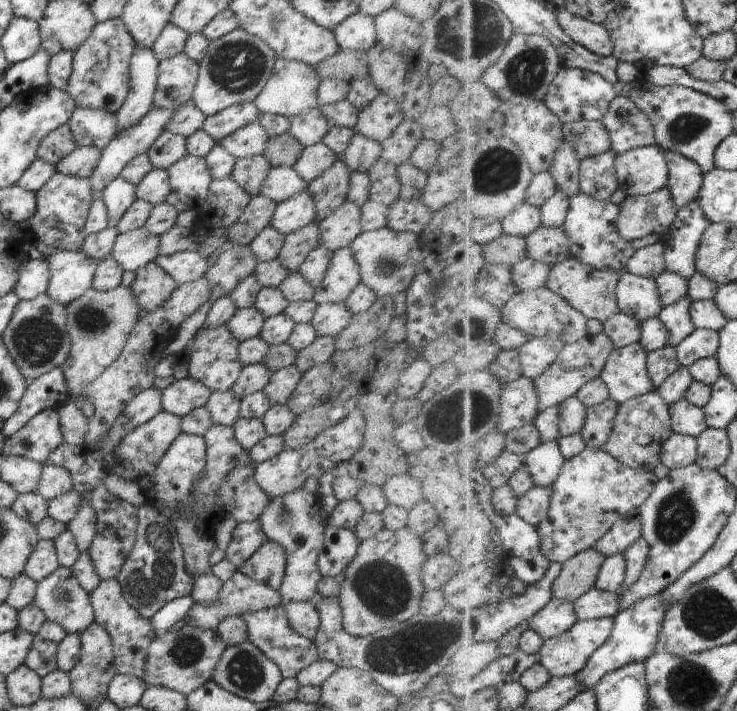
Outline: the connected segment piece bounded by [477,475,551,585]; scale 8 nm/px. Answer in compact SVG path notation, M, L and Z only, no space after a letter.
M484 475L484 480L482 480L482 482L477 482L477 495L481 500L481 506L490 515L492 522L498 526L500 536L504 542L507 559L514 567L517 576L527 585L536 584L536 582L540 582L540 580L544 578L544 574L546 574L551 565L550 558L546 556L542 548L539 527L530 524L530 522L524 520L518 513L508 516L500 514L500 512L494 508L494 493L494 486L490 484L490 480Z

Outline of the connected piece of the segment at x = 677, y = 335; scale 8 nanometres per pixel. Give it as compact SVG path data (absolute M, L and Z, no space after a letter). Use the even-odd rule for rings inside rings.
M688 295L682 302L668 306L660 314L664 324L668 325L671 332L670 347L677 346L686 340L696 329L694 319L692 318L692 297Z

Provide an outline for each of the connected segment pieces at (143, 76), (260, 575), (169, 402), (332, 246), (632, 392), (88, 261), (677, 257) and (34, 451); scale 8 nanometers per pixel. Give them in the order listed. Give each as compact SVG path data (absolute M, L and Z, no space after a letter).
M136 45L136 50L130 57L129 66L131 99L127 106L116 115L116 134L114 136L132 128L153 107L158 64L159 60L152 49L140 48Z
M266 540L242 564L239 571L246 574L248 578L267 584L270 588L278 591L284 580L286 563L284 548L277 542Z
M188 377L161 390L161 394L163 410L183 417L196 408L205 407L212 391L199 380Z
M346 199L319 224L319 246L335 251L348 248L362 233L361 206Z
M641 342L615 349L602 376L611 389L611 398L622 405L657 389L648 363L649 352Z
M78 249L54 252L44 258L44 262L50 268L50 278L45 293L52 300L67 305L92 287L96 266L102 260L86 256L81 249Z
M700 198L680 210L666 242L668 271L687 276L689 281L696 276L700 244L712 223Z
M57 409L33 416L16 434L5 438L1 456L17 456L46 463L50 452L63 443Z

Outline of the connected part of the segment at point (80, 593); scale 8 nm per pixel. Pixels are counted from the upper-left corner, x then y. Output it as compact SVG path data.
M58 567L50 576L37 582L34 603L49 621L60 624L68 635L79 635L95 621L89 593L80 586L71 568Z

